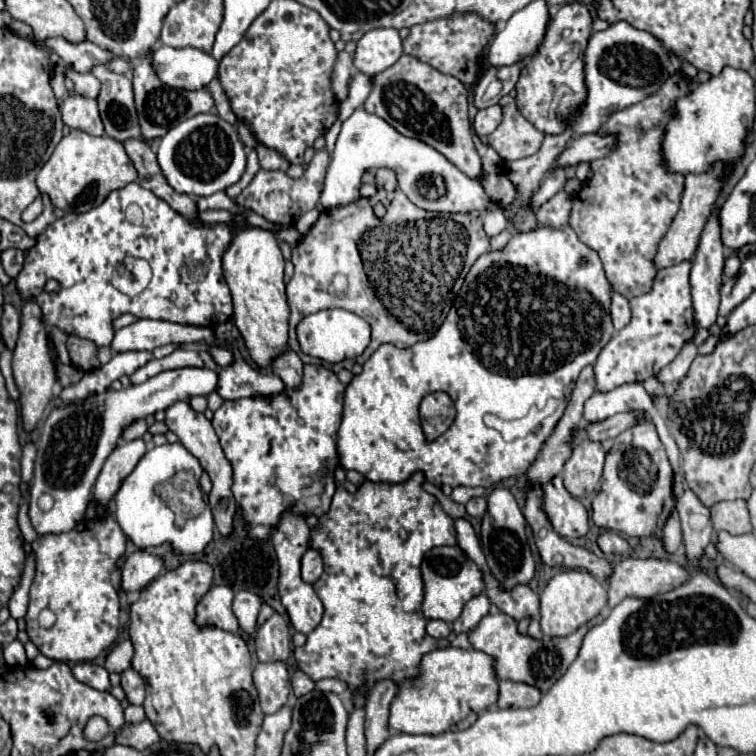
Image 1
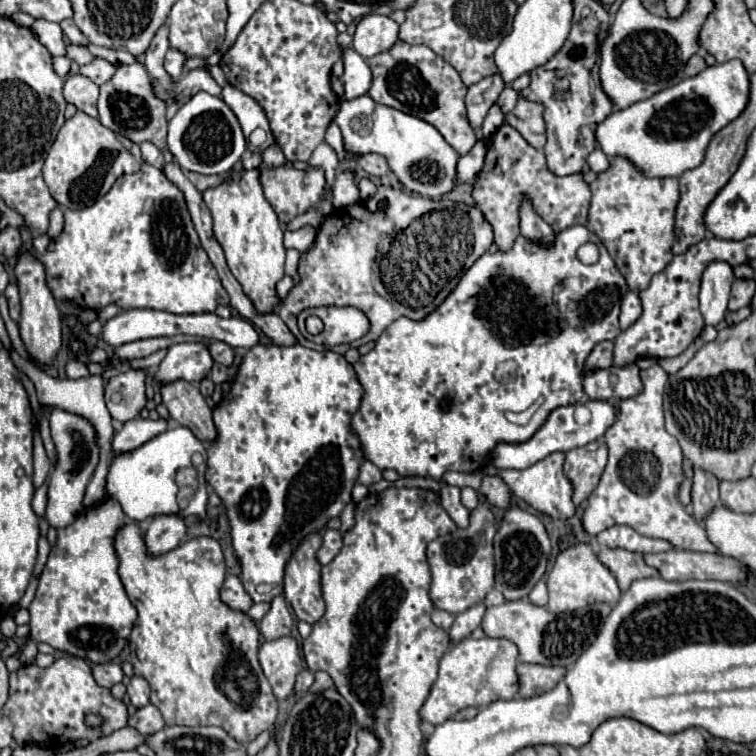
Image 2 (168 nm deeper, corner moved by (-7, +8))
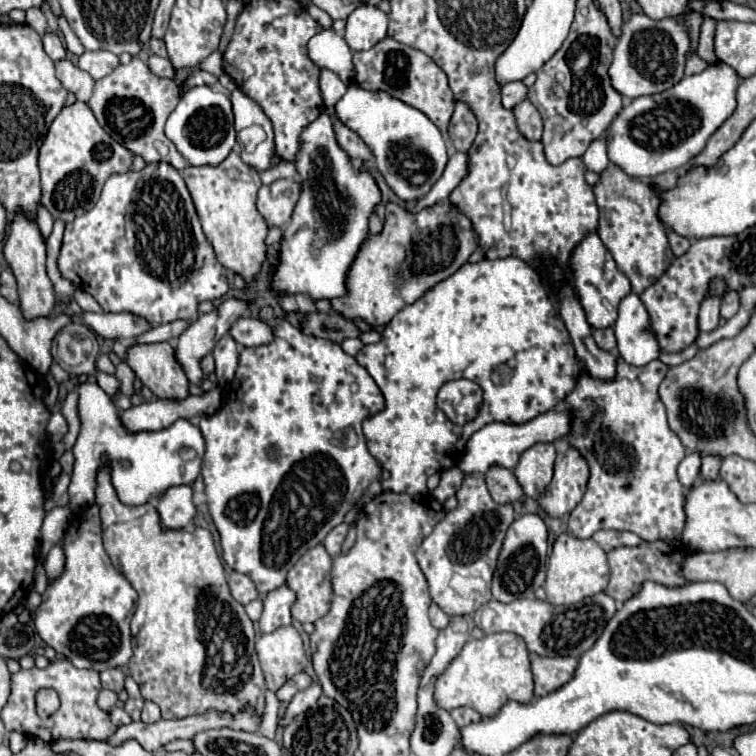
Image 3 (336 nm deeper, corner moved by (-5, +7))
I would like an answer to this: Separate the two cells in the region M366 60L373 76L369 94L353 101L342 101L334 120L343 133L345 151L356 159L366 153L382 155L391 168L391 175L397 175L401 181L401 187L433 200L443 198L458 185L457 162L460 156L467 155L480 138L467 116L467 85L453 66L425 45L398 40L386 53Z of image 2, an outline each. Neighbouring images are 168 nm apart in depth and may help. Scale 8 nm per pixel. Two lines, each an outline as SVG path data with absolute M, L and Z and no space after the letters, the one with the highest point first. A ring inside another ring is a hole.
M400 40L386 53L366 60L373 76L368 94L371 100L430 123L459 156L471 151L480 135L476 134L468 120L465 103L468 87L453 66L425 45Z
M369 95L342 101L334 122L343 133L347 153L356 159L366 153L382 155L391 168L391 175L397 175L401 181L399 185L406 190L438 200L457 187L457 162L460 156L430 123L375 103Z

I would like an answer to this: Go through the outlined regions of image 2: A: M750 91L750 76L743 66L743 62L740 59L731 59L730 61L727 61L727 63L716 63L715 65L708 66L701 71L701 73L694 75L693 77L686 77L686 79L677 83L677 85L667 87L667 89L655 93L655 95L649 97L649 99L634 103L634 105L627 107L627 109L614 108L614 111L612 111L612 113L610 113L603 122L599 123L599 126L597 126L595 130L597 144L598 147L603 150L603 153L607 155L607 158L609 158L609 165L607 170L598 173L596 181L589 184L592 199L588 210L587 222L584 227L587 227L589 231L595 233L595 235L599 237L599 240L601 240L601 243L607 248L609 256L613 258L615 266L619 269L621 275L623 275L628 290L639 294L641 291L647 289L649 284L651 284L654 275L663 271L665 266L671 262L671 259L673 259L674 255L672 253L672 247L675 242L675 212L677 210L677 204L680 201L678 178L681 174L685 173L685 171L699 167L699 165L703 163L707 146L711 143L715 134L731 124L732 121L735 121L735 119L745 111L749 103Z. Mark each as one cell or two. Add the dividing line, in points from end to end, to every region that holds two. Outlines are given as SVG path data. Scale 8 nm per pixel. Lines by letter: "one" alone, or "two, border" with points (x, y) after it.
A: two, border (609, 158), (618, 155), (626, 156), (648, 176), (675, 176), (677, 178)

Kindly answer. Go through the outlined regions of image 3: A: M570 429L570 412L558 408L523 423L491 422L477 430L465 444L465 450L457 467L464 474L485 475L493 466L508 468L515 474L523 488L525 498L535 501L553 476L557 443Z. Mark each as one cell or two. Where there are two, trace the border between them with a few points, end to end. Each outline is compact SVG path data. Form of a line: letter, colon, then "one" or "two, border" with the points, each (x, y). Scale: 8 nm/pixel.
A: two, border (556, 444), (553, 442), (534, 442), (520, 454), (512, 469)

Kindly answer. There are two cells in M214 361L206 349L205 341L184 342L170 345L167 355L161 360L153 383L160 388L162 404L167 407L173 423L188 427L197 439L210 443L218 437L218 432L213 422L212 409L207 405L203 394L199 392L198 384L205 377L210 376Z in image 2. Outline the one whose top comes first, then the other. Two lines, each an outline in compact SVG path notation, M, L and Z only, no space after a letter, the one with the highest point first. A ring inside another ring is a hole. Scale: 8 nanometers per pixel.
M205 341L170 345L167 355L153 373L153 383L158 387L181 380L200 384L200 381L210 376L213 364Z
M175 381L160 385L162 404L167 407L173 423L188 427L197 439L210 443L218 437L212 409L207 405L198 384Z

